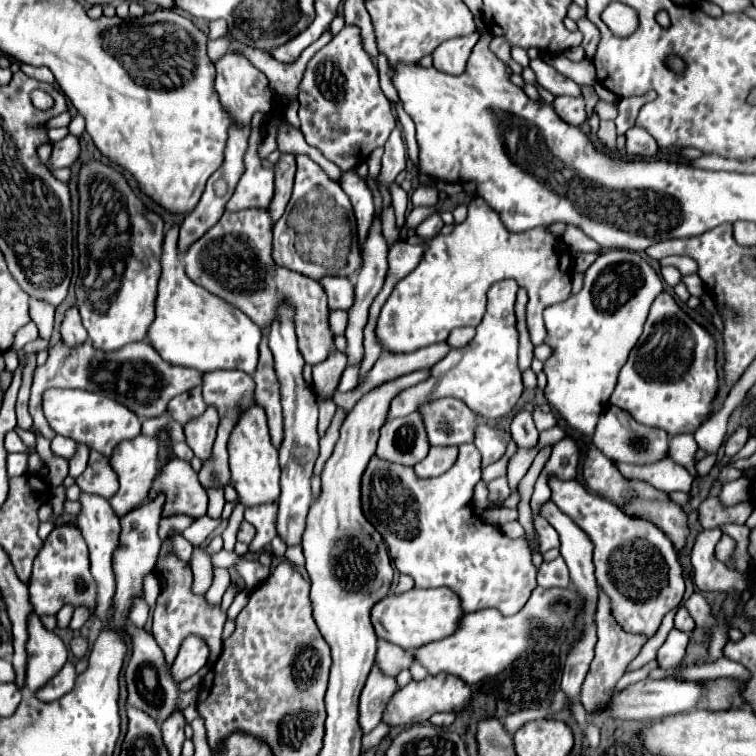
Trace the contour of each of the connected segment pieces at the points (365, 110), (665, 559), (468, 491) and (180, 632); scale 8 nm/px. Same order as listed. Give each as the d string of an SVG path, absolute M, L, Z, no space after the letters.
M345 25L333 39L327 43L305 67L303 79L299 83L299 119L301 119L301 131L305 135L305 141L319 149L325 159L333 161L341 171L349 171L359 165L359 161L373 149L383 147L387 141L387 135L397 125L393 115L393 105L385 97L385 93L379 87L379 69L373 63L371 55L363 49L361 29Z
M551 479L553 503L587 533L593 543L595 579L609 597L611 615L627 633L653 637L667 611L683 601L685 583L671 541L651 523L623 515L613 503L589 493L575 479Z
M473 443L459 447L455 465L433 479L419 479L413 467L391 463L373 455L361 477L361 507L367 521L383 537L397 571L411 575L415 579L415 587L449 587L463 601L465 613L491 607L501 615L515 615L529 601L529 595L537 585L537 571L531 565L531 551L523 537L509 539L495 525L487 525L475 517L471 499L473 487L481 479L479 465L479 451L475 451Z
M167 555L161 557L157 561L157 579L159 579L159 597L157 597L157 605L153 611L153 637L159 643L159 647L165 653L165 661L171 665L175 661L175 655L179 651L181 641L191 635L191 633L199 633L207 643L211 653L209 655L208 663L215 663L222 651L222 637L223 625L225 625L225 613L221 611L219 605L211 605L207 603L205 595L195 595L191 591L193 585L193 573L189 563L181 561L177 555Z

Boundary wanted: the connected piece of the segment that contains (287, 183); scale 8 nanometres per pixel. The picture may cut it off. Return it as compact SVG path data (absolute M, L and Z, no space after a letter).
M283 153L275 165L275 195L267 209L273 223L279 221L289 203L293 191L293 177L295 177L295 157L291 153Z

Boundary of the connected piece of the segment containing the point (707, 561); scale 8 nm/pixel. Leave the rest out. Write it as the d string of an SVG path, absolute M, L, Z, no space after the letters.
M709 529L701 531L691 553L693 561L693 581L701 591L725 591L725 589L737 589L745 591L745 575L727 571L727 567L715 557L715 545L721 539L721 529Z

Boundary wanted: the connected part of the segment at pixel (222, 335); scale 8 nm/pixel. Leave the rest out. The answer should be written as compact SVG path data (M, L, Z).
M173 227L165 233L163 239L155 319L147 331L149 343L171 365L193 367L201 373L217 369L241 369L251 375L257 367L261 327L247 319L247 315L243 315L233 305L211 295L209 291L203 291L203 287L187 279L179 251L175 247L177 235L179 231L177 227Z

